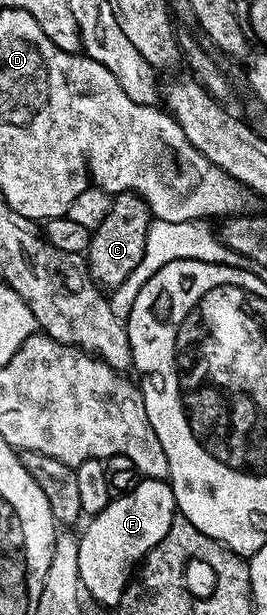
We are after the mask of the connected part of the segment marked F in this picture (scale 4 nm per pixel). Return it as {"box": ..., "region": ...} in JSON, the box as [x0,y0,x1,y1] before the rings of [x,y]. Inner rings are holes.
{"box":[80,478,180,598],"region":[[[139,478],[132,490],[111,495],[108,506],[100,518],[96,518],[82,533],[80,546],[80,562],[82,576],[89,587],[94,588],[99,595],[105,598],[117,598],[124,582],[134,571],[138,559],[148,551],[168,530],[172,530],[172,522],[180,514],[178,495],[174,492],[174,485],[168,480],[152,480]]]}

